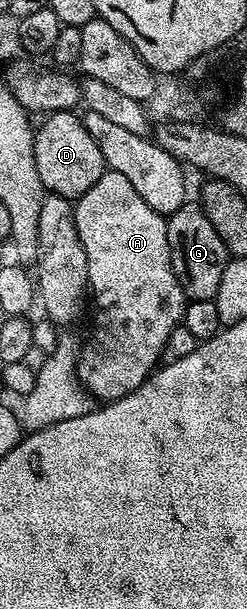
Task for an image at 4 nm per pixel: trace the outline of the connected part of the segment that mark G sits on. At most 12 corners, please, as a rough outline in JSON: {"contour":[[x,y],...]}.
{"contour":[[200,203],[168,216],[173,269],[189,300],[213,299],[231,257]]}

